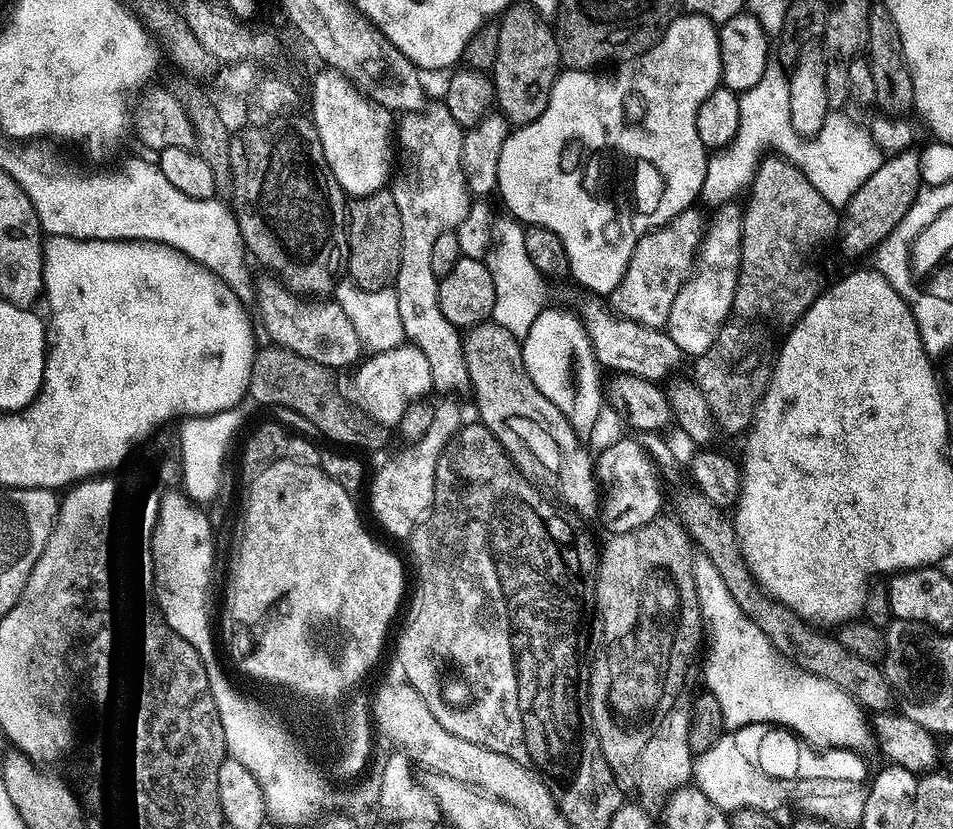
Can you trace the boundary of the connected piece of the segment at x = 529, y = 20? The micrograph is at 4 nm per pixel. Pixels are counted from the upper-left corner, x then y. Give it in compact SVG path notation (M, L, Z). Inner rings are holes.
M513 3L498 24L498 58L490 69L496 87L496 104L509 125L534 122L550 102L550 90L562 71L555 31L531 3Z

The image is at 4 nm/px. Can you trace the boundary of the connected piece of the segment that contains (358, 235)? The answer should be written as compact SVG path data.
M381 190L353 199L346 208L348 255L346 272L362 290L392 288L402 262L402 218L391 191Z

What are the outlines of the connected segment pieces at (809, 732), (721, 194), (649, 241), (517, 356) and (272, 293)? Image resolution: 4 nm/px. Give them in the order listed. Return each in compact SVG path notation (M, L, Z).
M702 554L697 555L692 561L692 573L696 597L700 603L700 614L707 631L709 628L712 634L712 649L709 650L708 661L704 664L703 687L712 692L714 698L718 698L722 706L725 729L745 728L749 722L765 726L783 726L785 729L793 728L801 736L799 737L801 741L809 740L812 743L809 745L812 746L863 749L864 739L867 736L869 739L870 732L865 721L863 724L859 714L856 713L858 704L852 699L852 695L834 686L834 682L826 682L788 661L772 645L770 638L766 638L766 634L762 634L762 630L758 630L758 626L754 626L754 622L750 622L750 618L742 614L738 602L734 602L730 590L726 590L726 585L723 584L722 577L718 575L718 570L714 562L710 562L710 558Z
M769 62L766 74L762 74L760 81L750 86L750 90L739 93L742 122L731 144L717 148L709 155L708 173L700 191L703 203L719 206L743 197L751 189L756 167L768 149L775 150L800 168L802 174L810 178L810 186L814 186L814 190L818 190L818 194L822 194L822 198L826 198L826 202L837 210L843 210L866 178L874 174L878 157L872 152L864 152L865 125L863 128L855 124L850 117L840 116L844 114L828 115L822 130L813 138L803 138L796 133L790 122L788 78L789 73L783 63Z
M693 206L682 210L668 224L647 232L638 242L620 285L610 294L611 311L625 320L633 320L651 328L664 328L670 306L678 298L678 290L687 283L698 264L700 244L704 241L706 216Z
M495 322L475 324L473 328L463 333L464 357L466 358L466 370L468 371L468 384L476 391L476 408L480 411L479 419L489 426L505 424L522 443L528 447L528 452L556 479L556 488L560 496L576 512L592 512L601 507L602 492L598 487L594 456L584 449L581 437L572 429L570 422L558 410L558 406L552 401L551 395L538 386L534 386L532 375L524 368L522 362L521 341L510 330L498 326Z
M267 278L260 284L260 312L258 318L269 331L273 345L288 348L307 360L313 360L326 370L332 368L348 368L359 365L365 351L364 343L358 338L358 330L350 322L350 318L335 302L305 302L289 292L279 280Z

